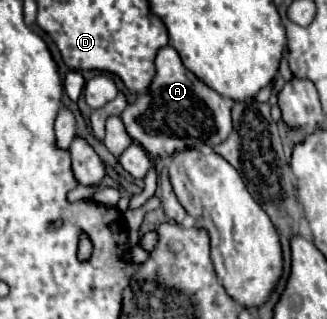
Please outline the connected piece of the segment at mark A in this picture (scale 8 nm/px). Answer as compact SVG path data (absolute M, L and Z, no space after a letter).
M170 45L162 47L156 55L156 75L152 77L150 87L140 93L120 117L130 137L156 159L170 157L176 147L186 149L186 139L216 147L226 141L232 129L230 107L226 105L224 97L194 77L194 73L182 65L176 49Z

